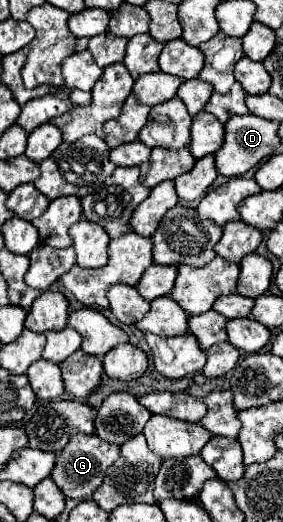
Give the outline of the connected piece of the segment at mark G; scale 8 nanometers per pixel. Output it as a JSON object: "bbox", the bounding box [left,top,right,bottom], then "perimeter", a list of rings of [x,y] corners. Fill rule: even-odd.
{"bbox":[52,432,120,500],"perimeter":[[[78,432],[70,438],[70,442],[64,446],[60,456],[56,458],[56,466],[52,470],[52,480],[60,486],[60,490],[68,498],[88,500],[92,496],[92,492],[102,484],[108,466],[112,466],[118,456],[120,456],[120,446],[108,444],[108,442],[100,440],[96,434]]]}

